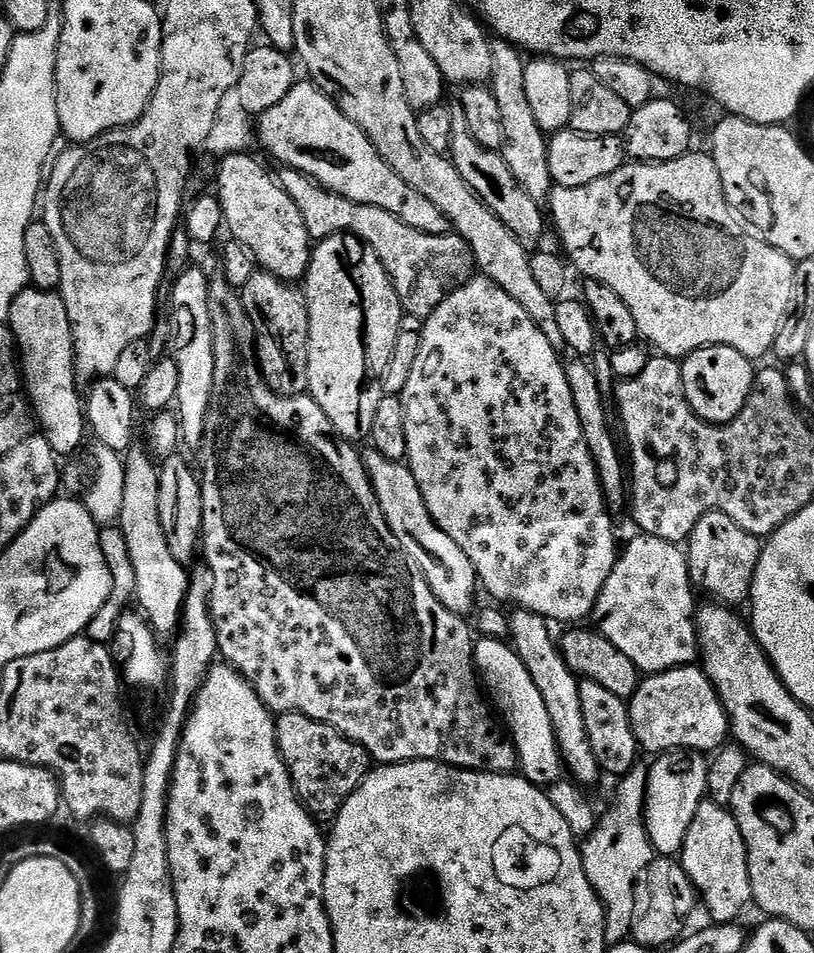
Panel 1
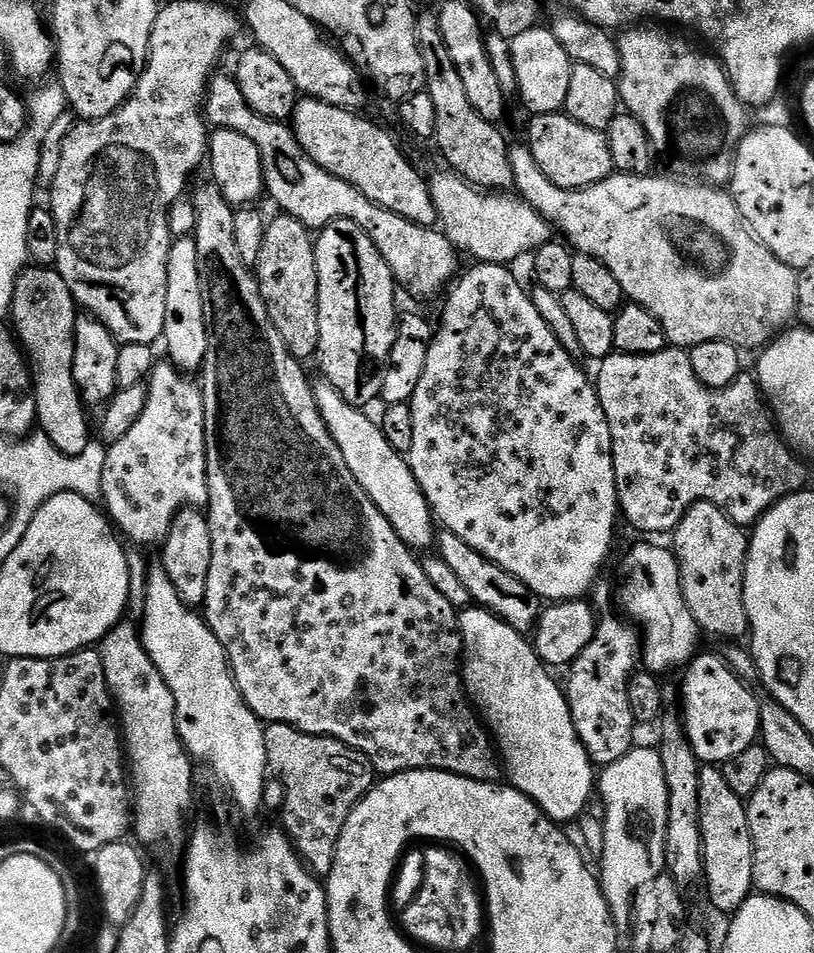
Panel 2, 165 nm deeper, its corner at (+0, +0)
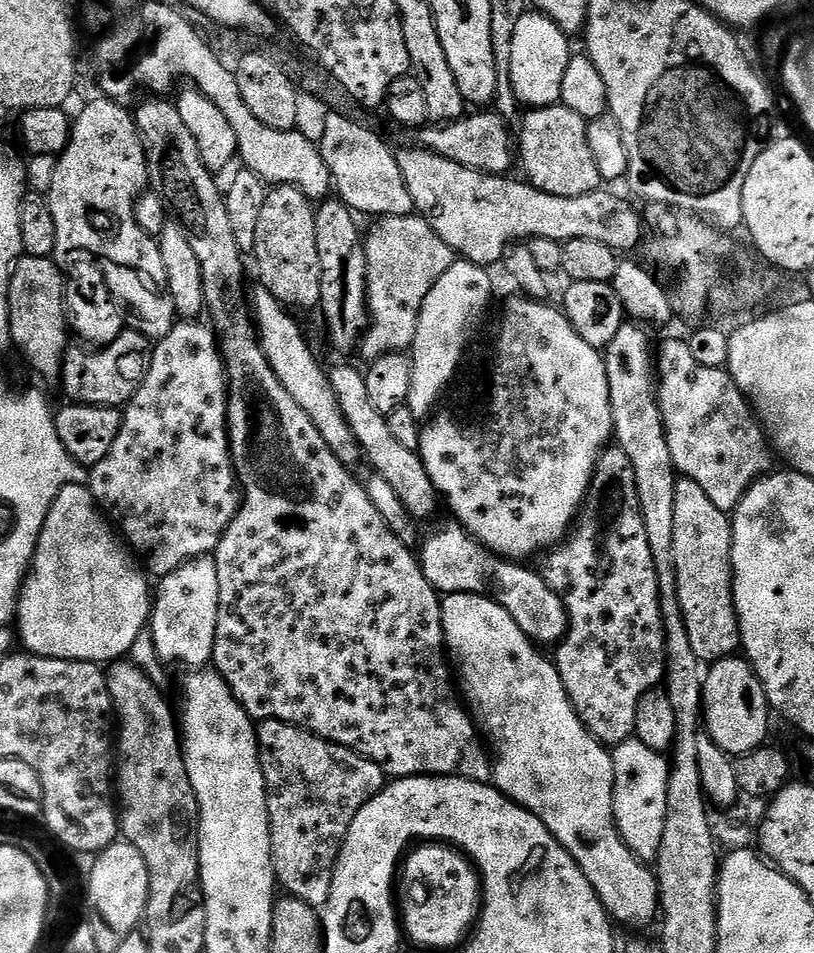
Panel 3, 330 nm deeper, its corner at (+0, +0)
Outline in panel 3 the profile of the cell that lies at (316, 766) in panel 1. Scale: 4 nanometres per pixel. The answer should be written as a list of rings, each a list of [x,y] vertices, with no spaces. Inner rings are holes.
[[[261,720],[256,724],[256,741],[260,747],[260,765],[264,789],[268,791],[268,821],[270,846],[276,883],[293,900],[306,902],[317,910],[328,905],[334,870],[344,845],[346,834],[358,818],[358,810],[366,806],[386,787],[384,771],[372,760],[359,756],[333,740],[315,736],[307,728],[299,728],[281,720]]]

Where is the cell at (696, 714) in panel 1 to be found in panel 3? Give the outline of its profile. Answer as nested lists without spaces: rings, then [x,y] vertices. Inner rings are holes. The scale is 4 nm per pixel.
[[[747,659],[717,660],[709,668],[704,676],[703,731],[729,756],[745,756],[767,741],[770,705],[766,690]]]

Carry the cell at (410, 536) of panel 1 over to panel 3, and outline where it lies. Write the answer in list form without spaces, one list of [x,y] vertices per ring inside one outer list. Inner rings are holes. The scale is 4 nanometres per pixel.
[[[259,286],[253,288],[253,292],[252,289],[250,292],[250,307],[254,313],[260,348],[266,354],[274,374],[278,374],[278,382],[282,382],[282,386],[286,386],[287,392],[294,397],[294,402],[306,410],[310,422],[318,426],[318,434],[326,438],[326,446],[330,446],[332,453],[341,462],[349,466],[355,466],[359,461],[361,463],[360,444],[348,428],[348,422],[338,406],[338,398],[328,381],[325,365],[320,365],[311,346],[304,341],[304,332],[299,322],[292,317],[295,315],[276,300],[274,294]]]

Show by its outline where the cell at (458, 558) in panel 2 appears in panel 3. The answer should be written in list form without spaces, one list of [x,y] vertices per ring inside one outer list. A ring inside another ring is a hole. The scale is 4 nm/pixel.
[[[336,364],[327,369],[328,381],[338,398],[338,406],[348,422],[356,441],[360,444],[363,457],[368,460],[368,468],[377,472],[393,490],[398,493],[398,498],[406,510],[417,522],[428,520],[436,512],[436,507],[441,507],[442,497],[437,492],[434,482],[430,482],[430,474],[426,474],[426,466],[422,462],[419,452],[406,450],[406,446],[398,443],[390,430],[388,417],[384,416],[374,406],[370,393],[366,391],[364,372],[361,369],[351,368],[348,364]]]

